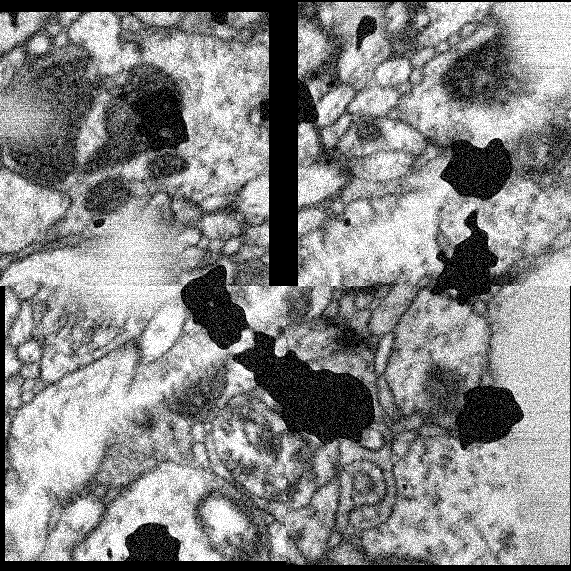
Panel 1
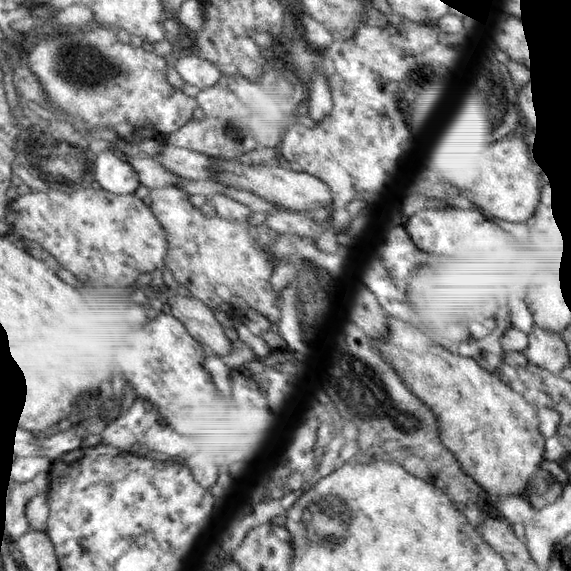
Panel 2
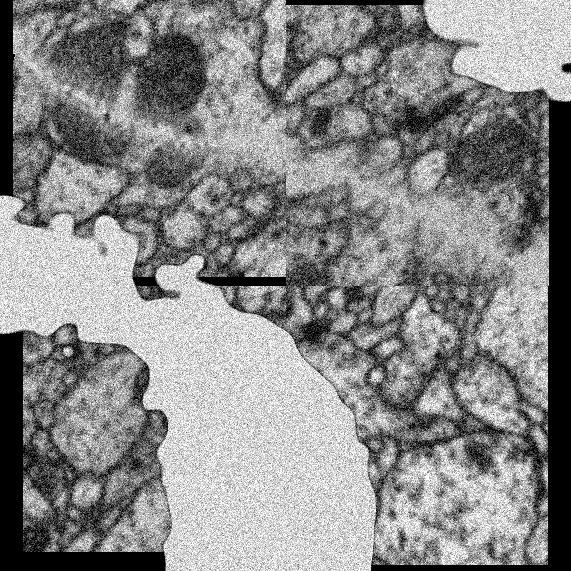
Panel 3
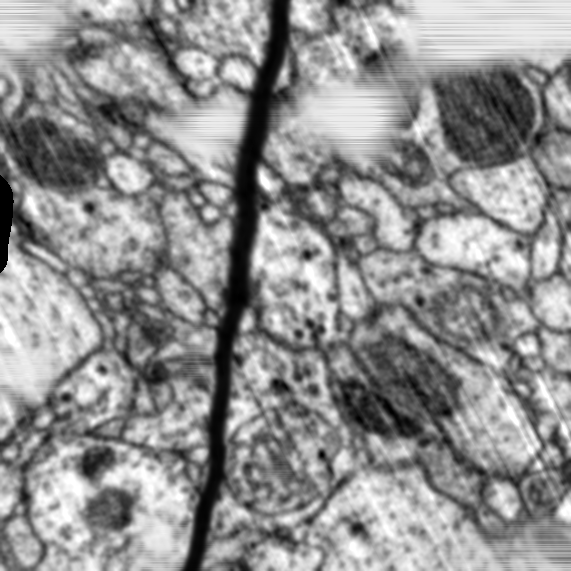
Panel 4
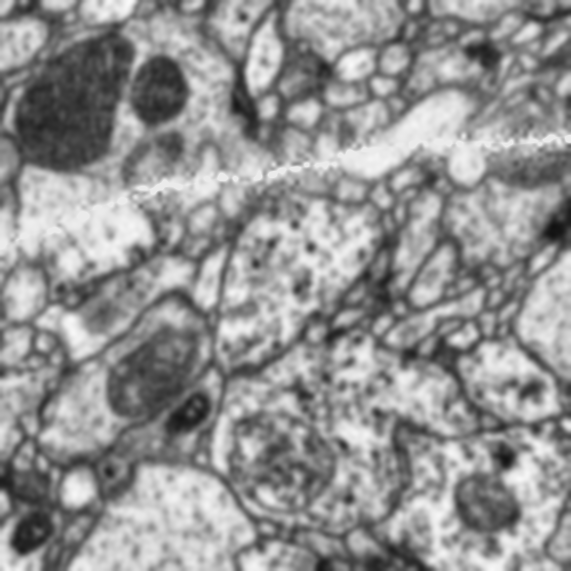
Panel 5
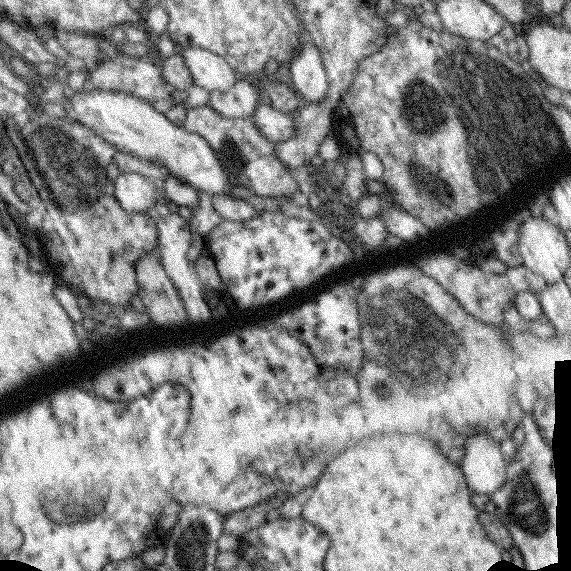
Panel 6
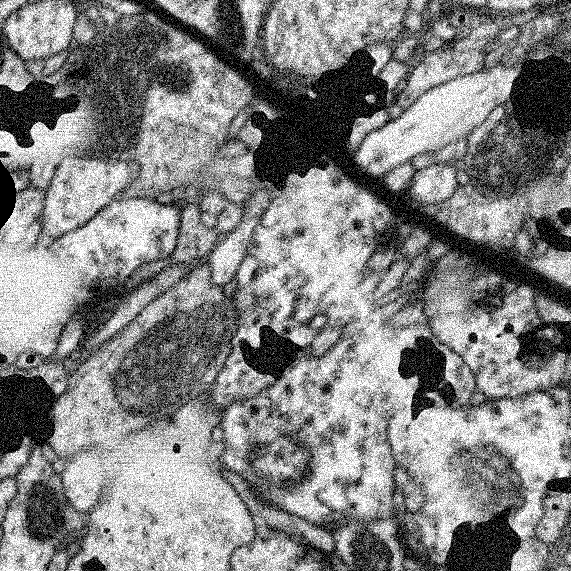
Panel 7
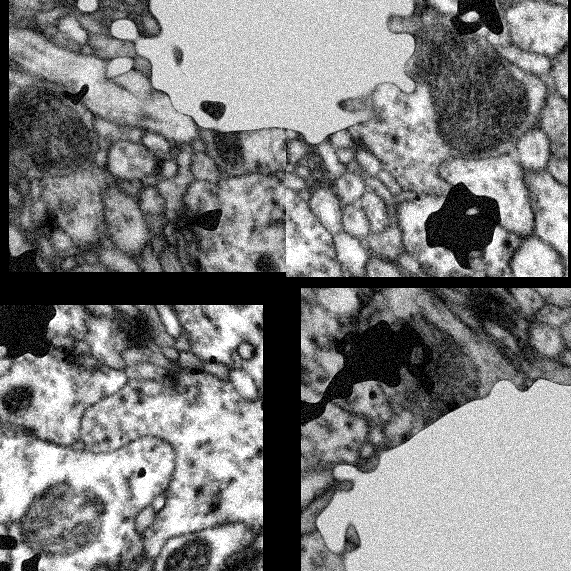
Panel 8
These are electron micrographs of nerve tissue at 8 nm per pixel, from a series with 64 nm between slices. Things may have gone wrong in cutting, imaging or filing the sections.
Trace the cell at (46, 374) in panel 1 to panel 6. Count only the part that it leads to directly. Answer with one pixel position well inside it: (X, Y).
(484, 296)

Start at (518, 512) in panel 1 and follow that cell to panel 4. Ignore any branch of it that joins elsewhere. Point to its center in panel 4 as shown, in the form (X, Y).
(117, 519)

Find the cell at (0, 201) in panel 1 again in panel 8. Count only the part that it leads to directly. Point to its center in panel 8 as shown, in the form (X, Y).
(495, 186)

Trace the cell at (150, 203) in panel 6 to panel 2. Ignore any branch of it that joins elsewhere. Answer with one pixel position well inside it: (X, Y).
(117, 177)

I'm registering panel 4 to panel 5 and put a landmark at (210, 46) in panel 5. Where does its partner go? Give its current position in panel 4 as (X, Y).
(335, 41)

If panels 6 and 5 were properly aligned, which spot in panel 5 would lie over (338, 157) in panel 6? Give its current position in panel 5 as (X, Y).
(240, 139)

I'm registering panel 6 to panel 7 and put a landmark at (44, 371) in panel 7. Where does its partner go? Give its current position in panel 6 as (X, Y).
(528, 336)

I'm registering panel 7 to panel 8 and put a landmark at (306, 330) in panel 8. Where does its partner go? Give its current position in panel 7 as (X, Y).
(297, 316)

